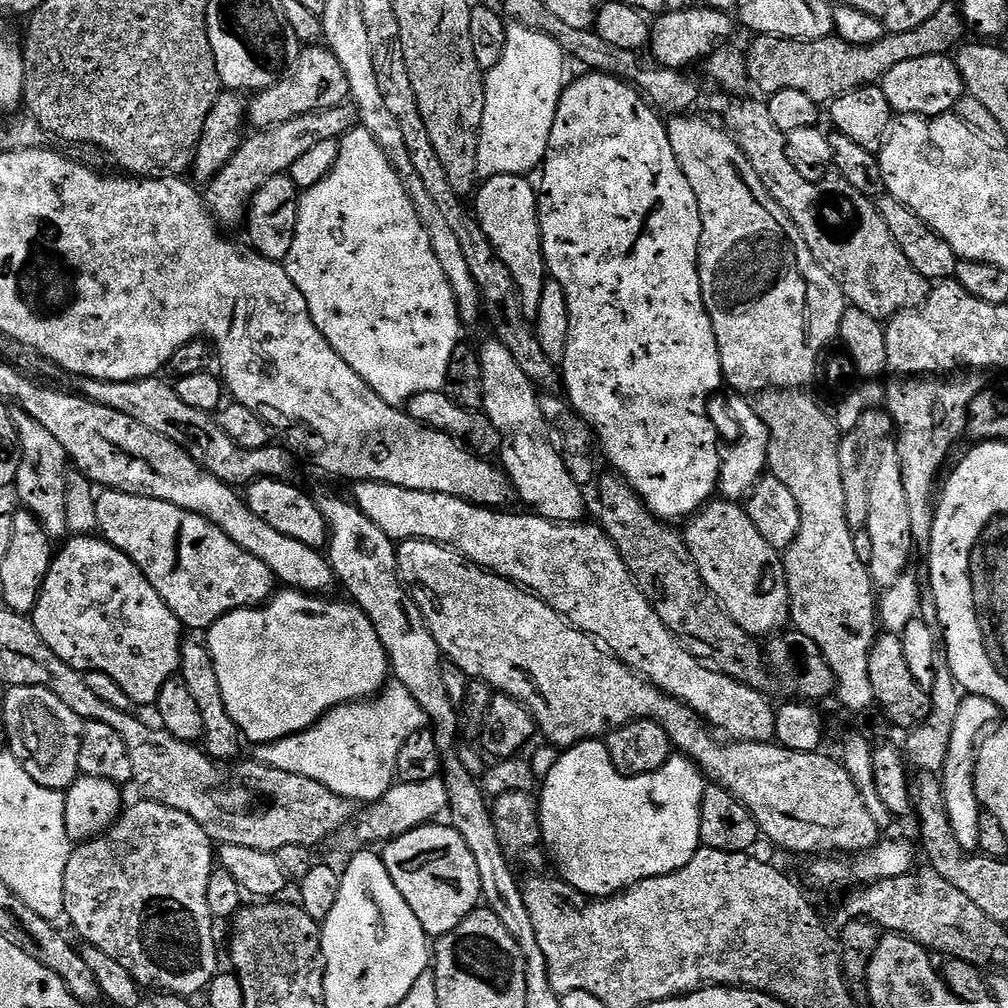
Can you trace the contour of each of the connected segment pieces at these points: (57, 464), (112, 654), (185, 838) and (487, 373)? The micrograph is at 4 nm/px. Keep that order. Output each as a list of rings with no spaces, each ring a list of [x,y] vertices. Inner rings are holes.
[[[12,408],[12,421],[20,439],[20,461],[14,493],[24,503],[21,505],[26,511],[42,522],[46,534],[53,542],[63,541],[69,535],[66,526],[66,474],[70,471],[70,461],[66,450],[62,450],[58,438],[54,438],[46,426],[36,422],[20,408]]]
[[[69,535],[59,545],[52,557],[52,565],[46,574],[46,582],[40,591],[36,609],[30,614],[32,625],[38,630],[38,638],[77,672],[101,672],[110,674],[126,694],[130,694],[133,705],[155,705],[162,686],[180,671],[180,646],[182,625],[180,620],[162,602],[162,594],[150,586],[146,574],[122,550],[99,535]]]
[[[141,798],[134,806],[124,808],[108,831],[103,832],[94,840],[85,840],[79,846],[73,847],[70,858],[66,862],[64,875],[64,916],[76,927],[76,932],[83,943],[98,946],[105,954],[110,954],[114,962],[122,962],[126,970],[135,978],[137,984],[145,989],[162,992],[177,992],[180,996],[195,997],[195,992],[203,993],[208,983],[216,977],[216,932],[214,921],[210,914],[210,902],[206,902],[206,886],[210,886],[210,874],[214,869],[214,841],[208,837],[206,830],[190,818],[190,814],[182,814],[182,810],[174,810],[170,806],[162,806],[158,802]]]
[[[488,338],[484,345],[479,345],[478,351],[484,391],[482,411],[490,418],[490,422],[494,422],[502,438],[498,460],[518,500],[520,496],[525,509],[547,520],[553,520],[556,524],[583,521],[585,489],[574,482],[574,478],[570,478],[566,470],[561,449],[554,443],[548,419],[542,414],[536,385],[530,382],[530,378],[526,378],[526,374],[522,374],[518,362],[514,362],[510,350],[506,350],[502,342]]]

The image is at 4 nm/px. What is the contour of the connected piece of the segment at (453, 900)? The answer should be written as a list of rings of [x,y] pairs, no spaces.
[[[444,822],[423,824],[383,845],[384,865],[398,886],[398,894],[410,902],[410,910],[418,914],[418,922],[430,938],[439,938],[454,930],[481,903],[478,862],[470,854],[470,846],[462,842],[462,834]]]

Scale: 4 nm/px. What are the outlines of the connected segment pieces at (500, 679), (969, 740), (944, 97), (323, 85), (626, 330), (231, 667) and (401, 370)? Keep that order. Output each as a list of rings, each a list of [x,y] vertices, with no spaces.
[[[405,540],[397,547],[396,565],[400,571],[400,581],[404,583],[405,588],[408,589],[409,596],[412,597],[412,601],[416,603],[420,613],[424,615],[424,620],[428,623],[430,634],[434,634],[434,642],[438,642],[441,653],[451,663],[457,664],[471,679],[485,680],[489,688],[495,690],[497,693],[512,696],[518,703],[527,706],[529,712],[532,713],[532,719],[536,721],[539,735],[541,737],[544,735],[548,739],[545,741],[549,745],[561,750],[567,750],[574,744],[581,744],[584,740],[607,737],[608,733],[629,724],[631,720],[653,720],[654,722],[658,722],[658,726],[662,726],[662,730],[666,730],[666,734],[672,740],[673,749],[679,755],[687,756],[711,783],[726,789],[730,794],[734,794],[734,798],[738,798],[748,807],[750,814],[758,822],[765,841],[767,839],[773,840],[778,847],[785,848],[788,852],[859,854],[867,852],[870,848],[875,848],[881,839],[881,825],[876,824],[874,818],[870,815],[870,810],[866,810],[866,802],[862,802],[862,794],[858,790],[858,786],[854,786],[854,782],[846,774],[843,763],[839,759],[831,760],[830,757],[824,756],[825,754],[821,754],[820,752],[795,752],[794,750],[786,750],[775,742],[765,742],[763,744],[746,742],[745,740],[725,742],[723,739],[717,738],[710,731],[708,725],[697,716],[694,710],[690,710],[682,701],[675,700],[673,696],[666,695],[662,689],[655,688],[651,682],[639,676],[633,668],[627,668],[615,654],[609,652],[607,648],[601,646],[585,632],[577,630],[564,617],[557,614],[549,604],[542,602],[537,596],[533,596],[532,593],[524,591],[523,588],[519,588],[518,585],[511,584],[511,582],[502,579],[500,576],[495,576],[493,572],[487,572],[484,568],[477,566],[477,564],[472,564],[465,556],[461,556],[459,552],[452,551],[451,548],[444,547],[443,544],[435,544],[429,540]]]
[[[968,694],[960,701],[958,718],[954,718],[954,731],[950,733],[950,750],[946,754],[942,773],[946,810],[950,810],[950,826],[954,826],[954,838],[958,840],[958,846],[962,846],[969,854],[978,849],[978,818],[982,811],[974,790],[976,749],[981,737],[1001,719],[1001,716],[997,704],[981,696]]]
[[[951,55],[931,56],[930,58],[914,58],[911,62],[901,62],[886,74],[880,81],[879,88],[886,94],[886,102],[890,102],[893,113],[899,115],[942,116],[951,113],[958,101],[966,95],[962,82],[962,74],[958,74],[958,66]]]
[[[308,46],[301,51],[290,75],[274,86],[257,92],[247,101],[246,120],[253,129],[273,128],[302,114],[337,108],[349,99],[346,74],[342,63],[327,46]]]
[[[589,71],[587,74],[580,74],[576,81],[569,83],[565,87],[564,92],[560,96],[558,102],[558,110],[554,118],[554,130],[550,130],[550,146],[548,154],[544,158],[542,171],[539,173],[538,179],[538,199],[540,202],[540,237],[542,238],[542,250],[544,251],[544,267],[547,275],[551,279],[557,280],[562,286],[562,290],[566,290],[566,306],[570,310],[570,338],[566,342],[566,354],[562,365],[562,388],[566,393],[566,399],[572,405],[575,412],[579,416],[583,416],[588,421],[595,439],[598,441],[598,448],[604,451],[604,456],[609,460],[611,467],[614,469],[617,476],[621,476],[633,490],[639,494],[640,501],[643,502],[655,514],[659,520],[665,522],[687,521],[689,518],[695,517],[696,513],[709,503],[717,495],[718,485],[720,483],[720,449],[721,441],[716,441],[716,428],[712,425],[712,420],[708,417],[708,399],[719,390],[720,384],[725,383],[724,371],[722,370],[722,362],[720,361],[720,351],[718,350],[718,342],[714,338],[714,326],[710,322],[710,314],[704,305],[702,298],[702,286],[700,285],[700,239],[702,238],[702,218],[698,210],[698,198],[694,198],[694,190],[690,190],[690,182],[686,182],[686,174],[682,174],[682,170],[678,166],[678,158],[674,158],[674,150],[670,146],[670,138],[668,137],[667,123],[662,119],[661,113],[641,93],[637,92],[631,84],[620,79],[619,76],[610,76],[606,72]]]
[[[280,590],[275,593],[274,598],[269,600],[267,604],[258,608],[239,608],[237,612],[226,614],[218,623],[207,629],[206,643],[210,654],[214,658],[214,670],[218,673],[218,686],[222,686],[222,702],[230,714],[230,718],[234,718],[241,737],[245,741],[253,740],[253,745],[256,746],[273,744],[276,740],[293,736],[299,732],[305,732],[313,724],[317,724],[331,708],[336,708],[340,704],[355,704],[361,700],[375,697],[380,689],[385,687],[390,676],[388,655],[374,630],[374,626],[370,622],[370,618],[366,618],[363,610],[351,602],[343,604],[340,600],[328,599],[332,598],[295,590]]]
[[[357,126],[344,136],[340,137],[340,149],[338,150],[338,162],[318,182],[318,186],[303,189],[298,206],[298,222],[294,230],[294,242],[290,246],[290,254],[282,262],[284,268],[290,274],[290,282],[302,290],[302,298],[306,298],[306,306],[310,310],[310,318],[314,318],[314,326],[322,330],[326,342],[338,350],[338,354],[382,398],[382,402],[397,406],[407,405],[410,398],[427,392],[438,392],[443,389],[446,382],[446,370],[450,366],[450,354],[454,354],[456,345],[461,343],[462,325],[460,323],[460,311],[454,298],[454,290],[450,290],[450,282],[446,282],[446,274],[442,274],[442,266],[438,266],[438,258],[434,258],[434,250],[428,241],[426,230],[414,210],[414,206],[408,197],[406,186],[400,181],[394,166],[383,152],[382,146],[367,129]]]

